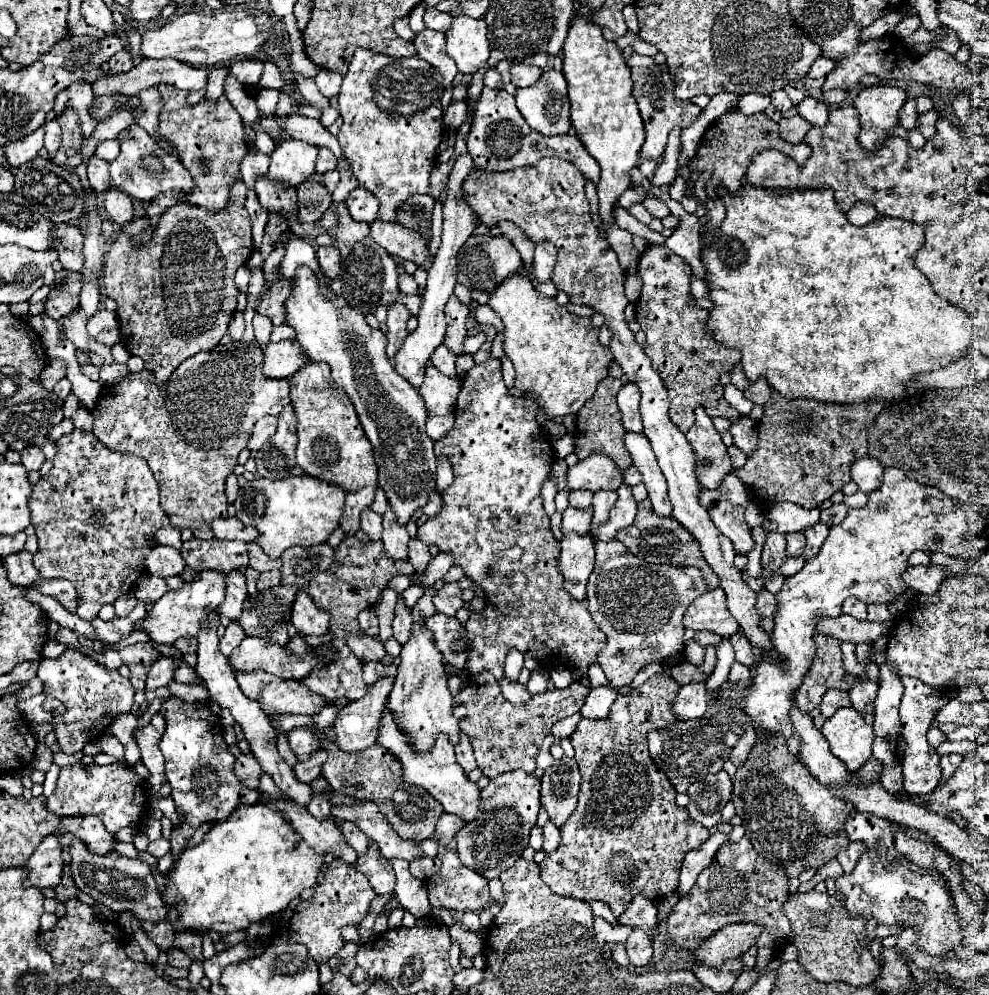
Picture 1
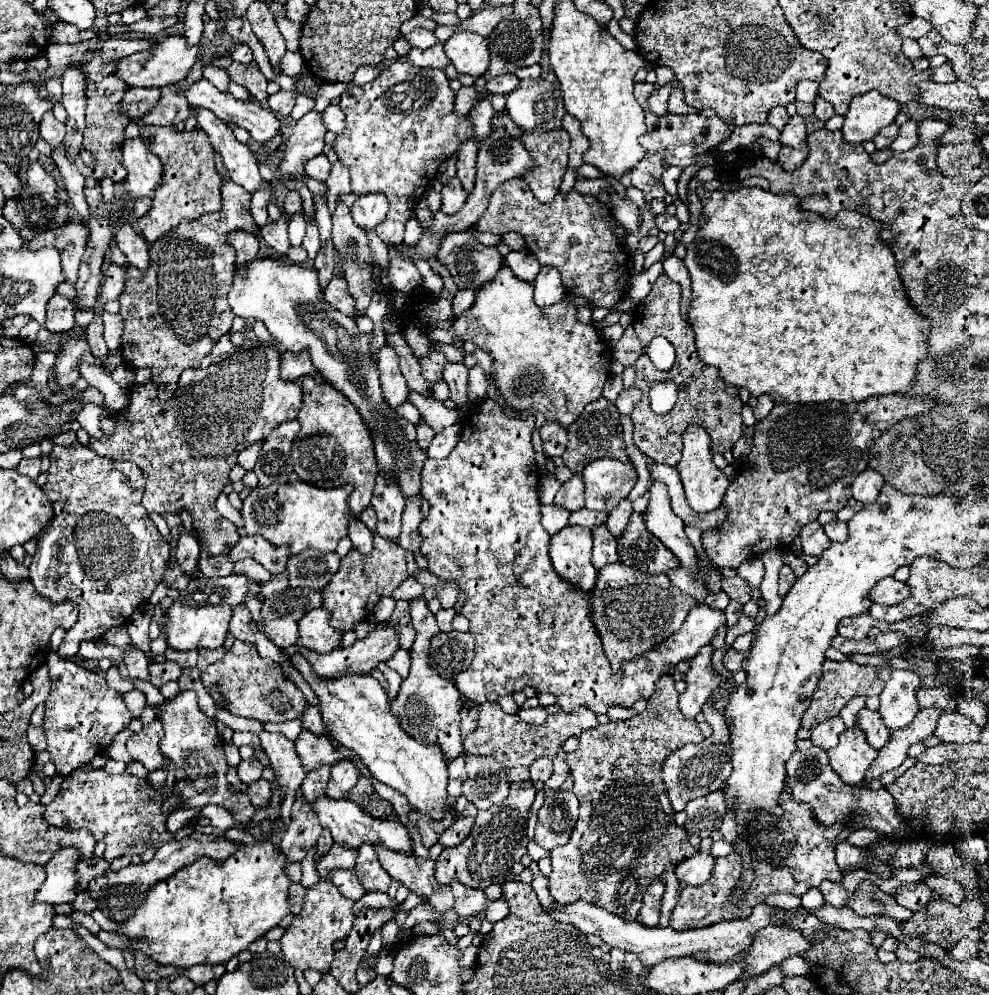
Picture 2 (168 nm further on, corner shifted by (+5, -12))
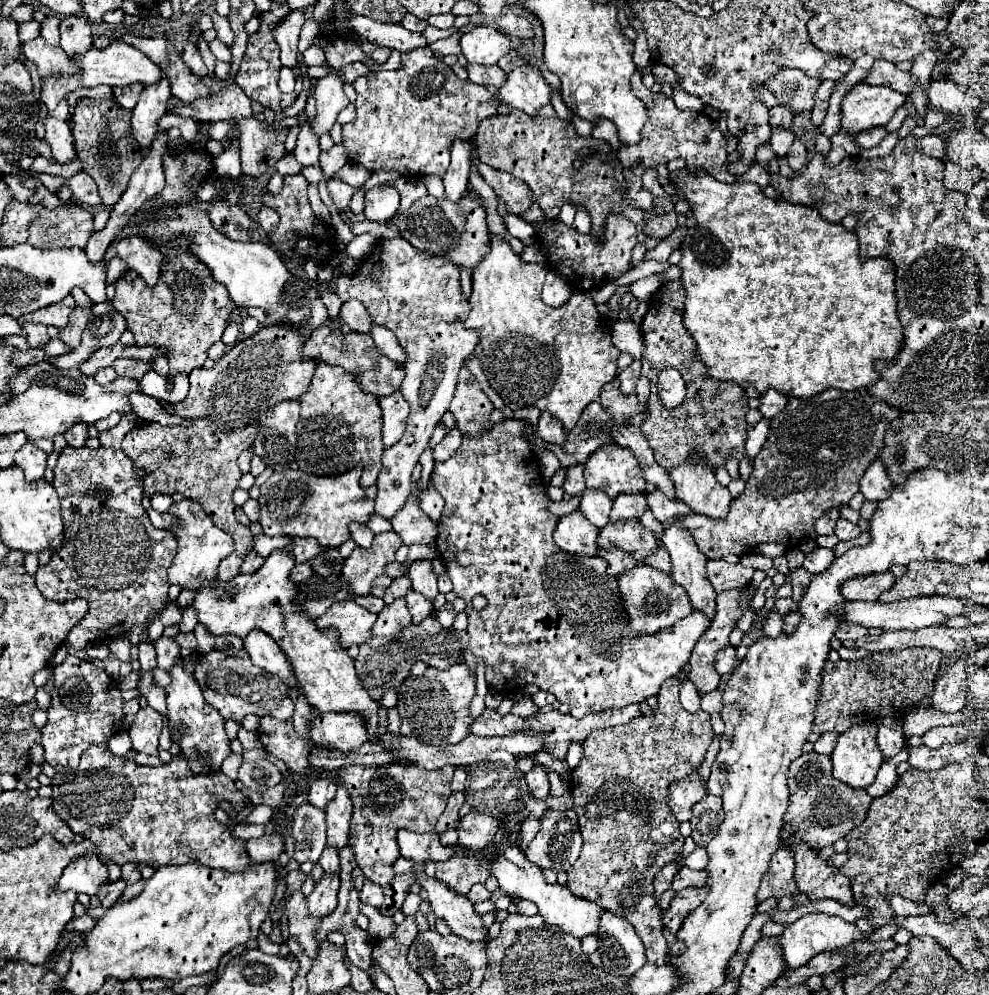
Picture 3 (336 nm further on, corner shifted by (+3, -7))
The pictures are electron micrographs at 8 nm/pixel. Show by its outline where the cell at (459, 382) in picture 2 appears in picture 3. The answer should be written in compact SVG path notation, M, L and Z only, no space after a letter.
M462 367L458 373L458 385L454 391L454 399L450 403L450 411L454 413L456 425L464 435L478 435L482 429L490 429L488 413L494 409L486 393L480 389L476 377Z

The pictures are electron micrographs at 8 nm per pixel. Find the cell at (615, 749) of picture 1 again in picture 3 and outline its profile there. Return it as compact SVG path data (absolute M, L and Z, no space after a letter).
M670 677L660 687L658 705L652 715L638 715L626 725L596 729L594 733L590 733L582 743L584 757L580 765L572 769L570 777L570 791L574 797L574 809L578 813L584 843L578 861L568 871L568 889L576 897L596 901L616 917L630 921L646 947L646 963L650 965L662 965L666 961L666 941L658 937L662 911L654 901L652 881L664 865L680 857L684 845L684 837L678 831L678 821L666 803L668 785L678 777L694 771L702 763L706 747L714 735L710 727L710 715L704 711L686 711L678 701L678 689L680 681L676 677Z

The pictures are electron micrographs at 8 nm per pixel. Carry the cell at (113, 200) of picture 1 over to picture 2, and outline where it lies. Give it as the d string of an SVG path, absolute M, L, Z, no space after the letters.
M118 222L116 224L116 246L120 252L126 254L128 262L136 266L138 270L146 270L150 264L148 256L148 244L140 234L134 232L134 228L128 222Z

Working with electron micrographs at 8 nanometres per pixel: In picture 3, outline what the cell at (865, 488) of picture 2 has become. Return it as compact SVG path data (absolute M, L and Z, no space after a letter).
M874 461L860 477L860 493L864 495L866 501L880 501L890 497L890 491L892 481L888 479L884 465L880 461Z

